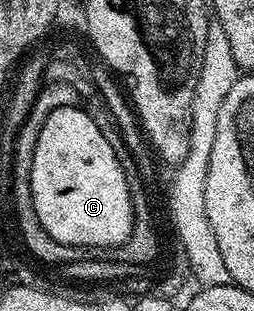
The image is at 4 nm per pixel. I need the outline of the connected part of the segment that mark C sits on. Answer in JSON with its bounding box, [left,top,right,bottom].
[26,105,132,247]

